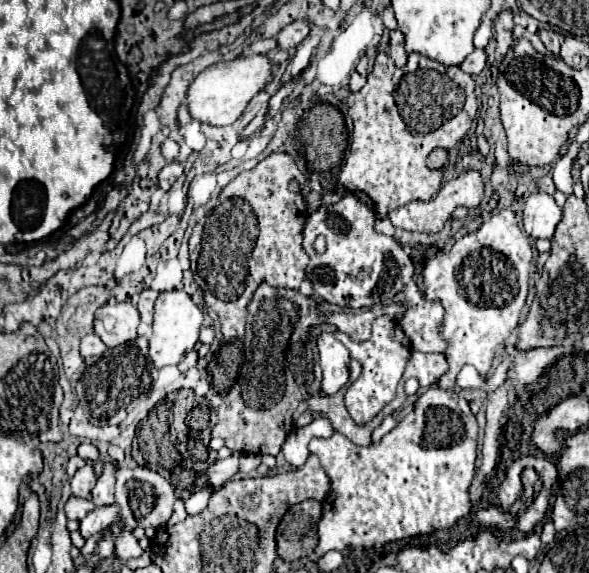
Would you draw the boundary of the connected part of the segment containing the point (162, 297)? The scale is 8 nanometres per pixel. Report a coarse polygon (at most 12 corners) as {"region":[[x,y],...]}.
{"region":[[183,290],[155,302],[149,354],[179,364],[199,340],[203,312]]}

